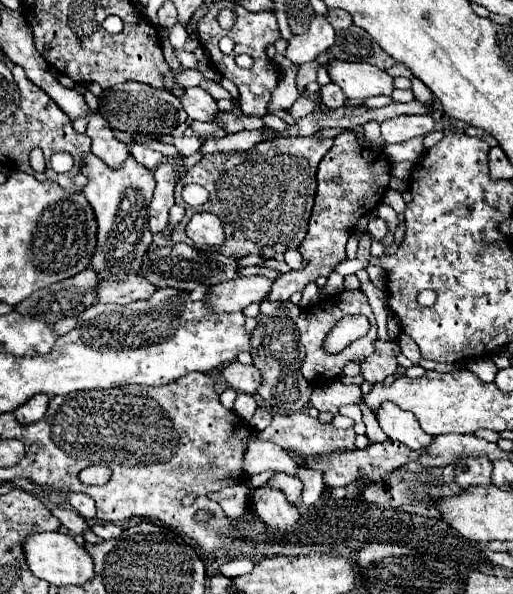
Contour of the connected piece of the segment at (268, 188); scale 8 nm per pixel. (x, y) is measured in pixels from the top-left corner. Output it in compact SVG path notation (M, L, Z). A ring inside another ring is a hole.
M278 137L262 141L248 151L210 153L204 155L176 187L176 203L186 209L186 217L176 225L170 239L172 243L188 243L184 227L192 213L210 211L216 213L224 225L226 243L220 247L222 255L240 259L246 255L258 255L272 259L286 249L298 249L308 231L308 219L316 193L316 169L320 159L332 147L332 139L316 137ZM186 183L198 183L210 191L208 203L190 207L180 197L180 189Z

